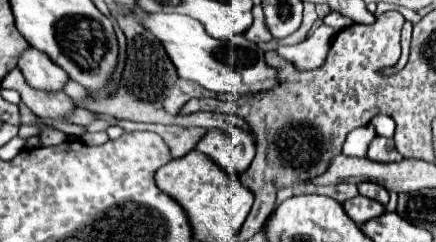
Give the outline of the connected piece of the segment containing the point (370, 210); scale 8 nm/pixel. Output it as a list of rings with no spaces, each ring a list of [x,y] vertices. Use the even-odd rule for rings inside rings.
[[[354,196],[354,198],[350,198],[350,200],[346,200],[344,204],[342,204],[342,208],[344,208],[344,212],[360,226],[360,224],[364,224],[366,220],[372,220],[372,218],[376,218],[376,216],[380,216],[382,212],[384,212],[384,206],[380,204],[380,202],[376,202],[376,200],[370,200],[370,198],[364,198],[364,196]]]

